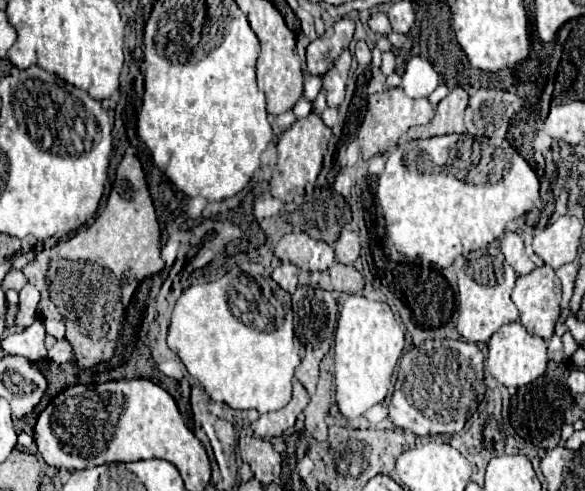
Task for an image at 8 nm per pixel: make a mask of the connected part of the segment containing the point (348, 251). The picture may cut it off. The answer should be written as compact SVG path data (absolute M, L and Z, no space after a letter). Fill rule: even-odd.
M343 230L333 248L335 248L337 262L341 262L341 264L353 264L355 258L359 256L359 236L355 232Z

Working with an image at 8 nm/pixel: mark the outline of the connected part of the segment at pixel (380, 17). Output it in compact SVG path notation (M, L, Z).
M373 12L367 20L367 26L373 30L373 32L379 32L379 34L389 34L391 32L391 24L385 16L385 12Z

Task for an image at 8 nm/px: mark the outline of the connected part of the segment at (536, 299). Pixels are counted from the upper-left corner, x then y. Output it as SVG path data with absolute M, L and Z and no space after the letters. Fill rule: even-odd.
M539 266L533 272L529 272L527 276L519 276L511 298L519 308L521 324L527 328L527 332L549 340L553 336L553 328L555 328L555 324L559 320L559 312L561 312L561 308L559 308L559 304L561 304L561 280L557 278L555 270L547 268L547 266Z

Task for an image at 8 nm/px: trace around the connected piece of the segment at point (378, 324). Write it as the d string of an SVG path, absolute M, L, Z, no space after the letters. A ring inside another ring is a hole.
M349 294L341 306L335 332L335 396L345 418L357 418L385 400L401 350L403 328L397 324L389 304Z

